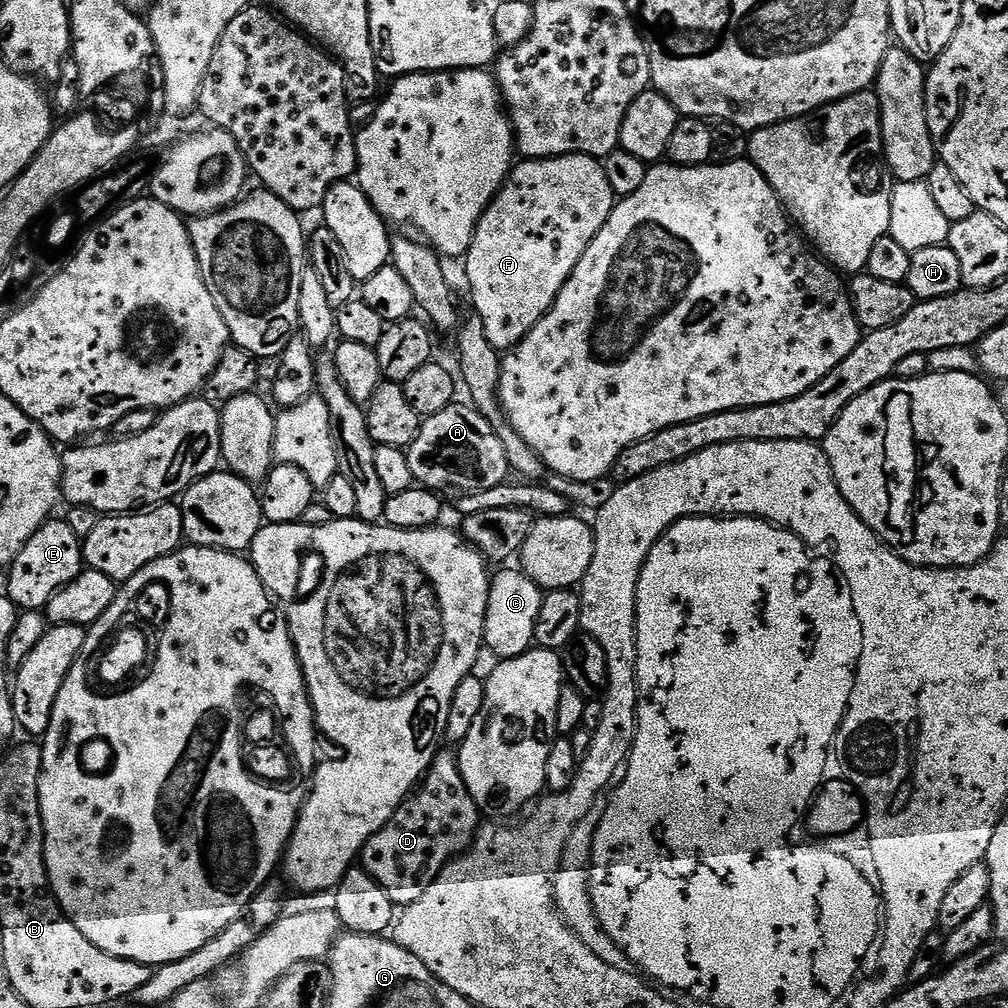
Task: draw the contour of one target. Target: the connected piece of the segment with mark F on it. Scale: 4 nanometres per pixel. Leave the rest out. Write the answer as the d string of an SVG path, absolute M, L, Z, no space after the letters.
M573 154L551 158L524 158L513 167L512 171L508 173L507 180L501 186L500 193L488 203L488 208L480 215L480 221L474 230L474 238L468 247L467 257L463 261L463 264L465 263L464 272L468 275L468 284L472 287L472 304L476 307L473 309L475 315L482 318L482 326L486 326L486 338L490 338L490 346L494 346L498 350L511 350L528 337L532 327L552 309L552 304L558 298L562 286L566 286L566 282L572 277L574 266L578 266L582 254L586 254L590 242L594 242L598 230L602 230L602 226L606 226L612 209L616 207L617 203L618 197L606 179L603 163L597 157Z

